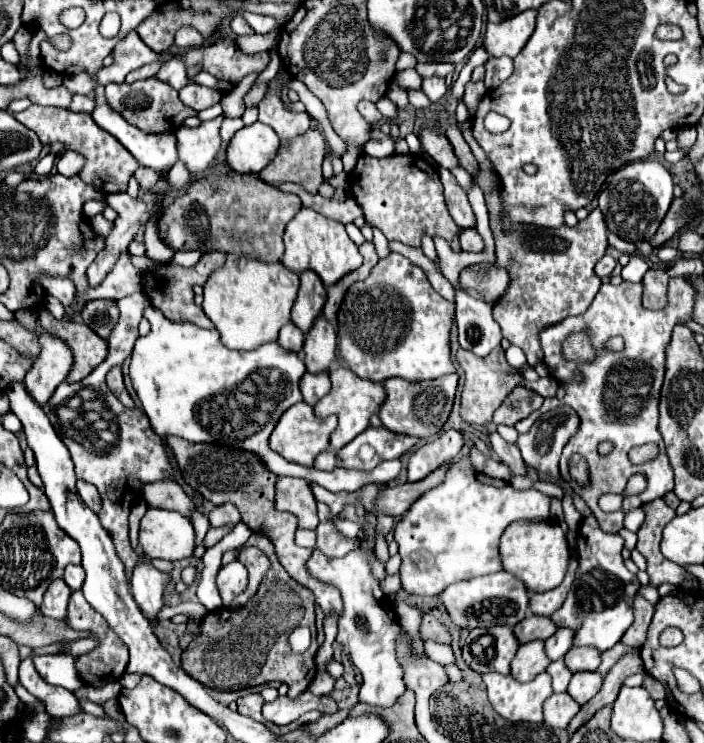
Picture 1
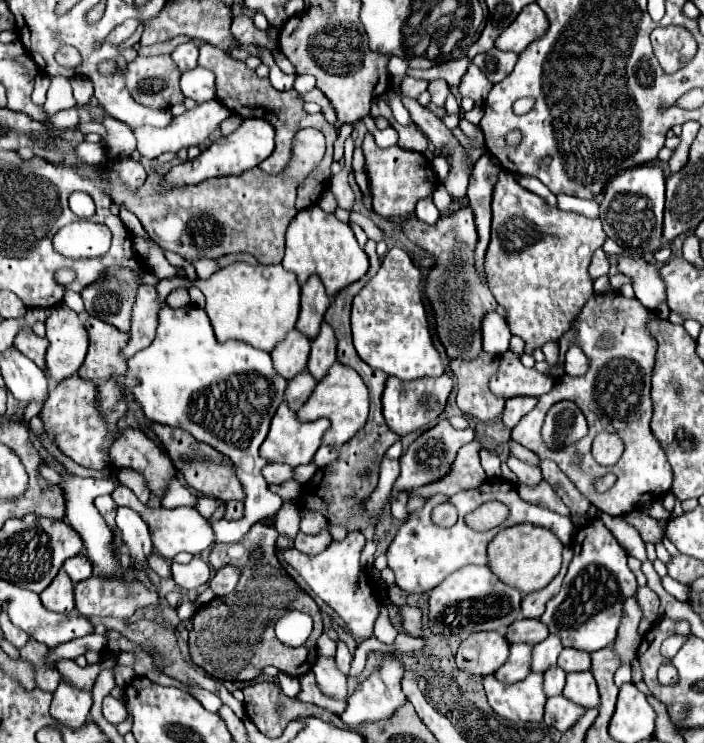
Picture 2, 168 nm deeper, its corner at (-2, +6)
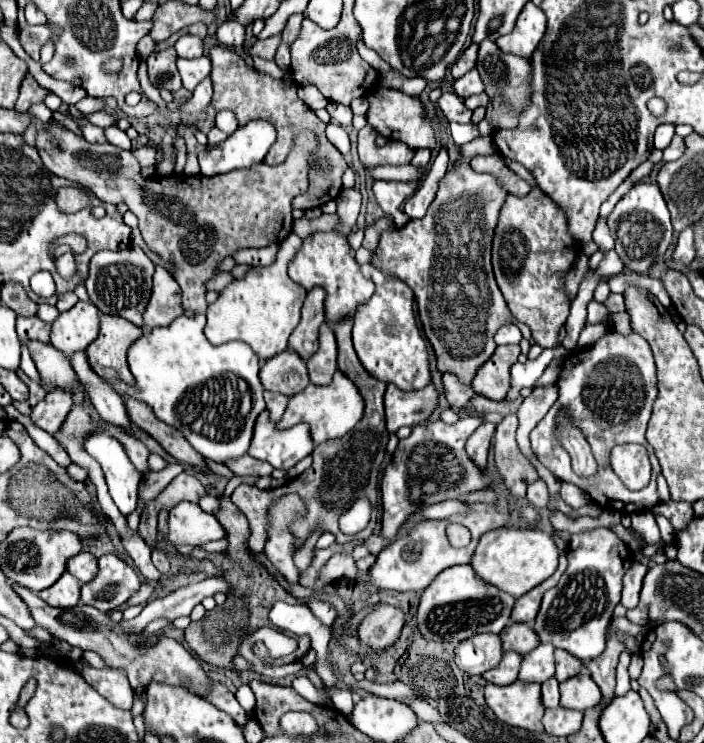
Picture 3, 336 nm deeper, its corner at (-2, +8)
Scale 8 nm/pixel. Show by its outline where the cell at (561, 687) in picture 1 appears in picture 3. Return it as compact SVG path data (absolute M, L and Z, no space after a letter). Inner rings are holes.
M550 678L542 684L542 702L546 708L556 708L558 700L560 700L560 688L558 688L558 680Z

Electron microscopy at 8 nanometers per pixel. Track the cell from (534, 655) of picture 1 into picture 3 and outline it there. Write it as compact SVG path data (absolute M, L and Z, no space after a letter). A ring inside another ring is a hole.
M504 652L502 662L496 668L484 672L482 678L486 682L498 684L498 686L508 686L508 684L512 684L512 682L518 680L520 664L522 664L522 656L518 652Z

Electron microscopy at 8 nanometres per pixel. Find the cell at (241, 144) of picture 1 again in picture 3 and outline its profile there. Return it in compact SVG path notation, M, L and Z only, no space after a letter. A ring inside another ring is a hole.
M252 120L250 124L240 126L232 136L228 136L224 142L214 144L214 146L206 146L204 150L198 152L198 162L200 162L200 174L202 176L214 176L214 174L226 174L230 170L238 170L238 168L250 168L252 164L258 164L264 160L264 156L268 154L270 146L276 140L276 130L270 122L264 120Z

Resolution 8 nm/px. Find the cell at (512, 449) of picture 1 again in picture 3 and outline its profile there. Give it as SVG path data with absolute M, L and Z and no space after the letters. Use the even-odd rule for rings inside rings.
M534 480L534 484L528 486L526 498L528 498L534 506L538 506L538 508L546 508L546 502L548 502L548 488L546 488L544 480Z

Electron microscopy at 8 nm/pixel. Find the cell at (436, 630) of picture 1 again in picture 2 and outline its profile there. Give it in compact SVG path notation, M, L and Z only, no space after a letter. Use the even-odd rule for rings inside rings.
M402 606L400 616L402 616L402 626L410 636L420 636L422 634L422 612L418 608Z

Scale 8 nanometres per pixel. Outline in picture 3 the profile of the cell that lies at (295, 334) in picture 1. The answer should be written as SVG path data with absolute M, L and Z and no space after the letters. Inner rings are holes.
M292 350L266 360L260 370L260 380L266 390L282 392L286 396L294 396L310 384L306 362Z

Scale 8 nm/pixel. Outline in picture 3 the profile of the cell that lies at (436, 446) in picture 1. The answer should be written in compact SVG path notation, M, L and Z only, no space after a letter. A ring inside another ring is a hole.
M464 416L456 424L426 422L412 428L412 434L398 442L392 462L384 470L382 478L382 536L392 540L408 514L420 510L422 506L436 504L448 498L456 498L464 492L474 492L488 488L488 480L482 470L478 470L464 452L468 436L482 424L476 416Z

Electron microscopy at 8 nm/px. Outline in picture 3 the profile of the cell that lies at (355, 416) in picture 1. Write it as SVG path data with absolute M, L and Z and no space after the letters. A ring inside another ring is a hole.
M336 372L334 380L328 386L308 384L302 392L294 394L288 402L284 416L278 422L278 428L284 430L284 428L296 426L300 422L306 422L306 424L310 424L314 444L322 444L326 440L340 438L346 432L350 432L362 420L362 416L364 416L362 394L358 394L358 390L354 388L354 382L350 378L342 376L342 372Z

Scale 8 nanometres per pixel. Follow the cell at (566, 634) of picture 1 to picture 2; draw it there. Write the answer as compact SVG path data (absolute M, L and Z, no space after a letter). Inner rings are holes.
M548 636L532 650L532 672L546 672L550 666L556 664L558 654L562 652L562 642L558 636Z

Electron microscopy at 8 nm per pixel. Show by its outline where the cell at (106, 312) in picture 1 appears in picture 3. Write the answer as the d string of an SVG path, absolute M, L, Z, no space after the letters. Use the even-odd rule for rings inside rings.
M138 246L118 252L110 250L96 252L90 260L90 276L86 280L90 302L102 314L122 316L124 320L142 326L142 312L150 300L150 290L152 290L152 274L154 274L154 264Z

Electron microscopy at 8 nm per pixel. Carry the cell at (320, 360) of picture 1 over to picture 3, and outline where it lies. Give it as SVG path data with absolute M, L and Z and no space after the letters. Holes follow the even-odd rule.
M328 324L320 326L320 348L314 356L310 356L306 364L312 384L330 384L336 372L336 338Z

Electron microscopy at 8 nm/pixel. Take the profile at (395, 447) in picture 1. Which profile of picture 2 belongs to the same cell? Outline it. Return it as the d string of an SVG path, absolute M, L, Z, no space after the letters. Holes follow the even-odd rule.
M320 446L318 452L314 454L312 464L316 464L316 466L326 466L326 464L334 462L336 458L338 458L338 454L336 454L336 450L334 450L332 446Z

